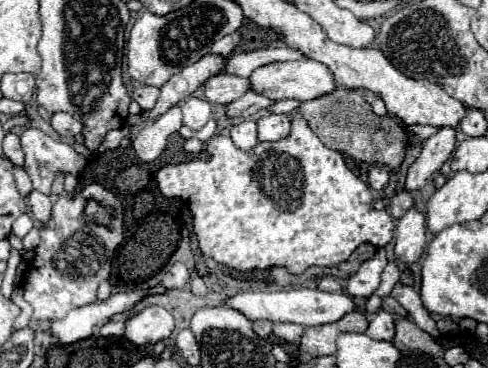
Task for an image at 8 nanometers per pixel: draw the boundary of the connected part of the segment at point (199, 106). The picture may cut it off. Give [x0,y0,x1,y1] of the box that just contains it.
[181,98,211,130]

